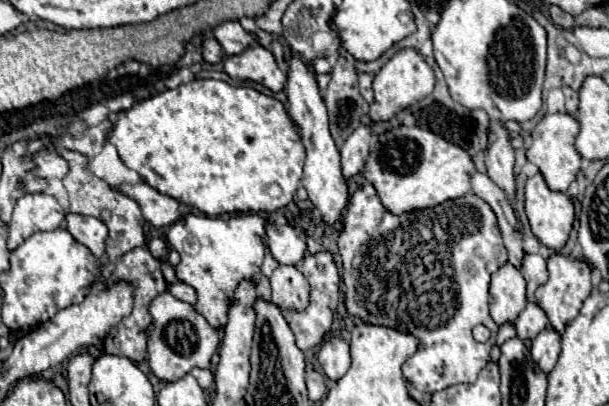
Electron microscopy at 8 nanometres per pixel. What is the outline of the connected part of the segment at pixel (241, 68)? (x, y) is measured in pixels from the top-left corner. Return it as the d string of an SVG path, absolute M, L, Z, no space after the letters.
M258 44L250 46L242 56L228 56L224 60L224 72L236 82L252 80L272 92L280 92L286 84L286 74L278 68L272 52Z

